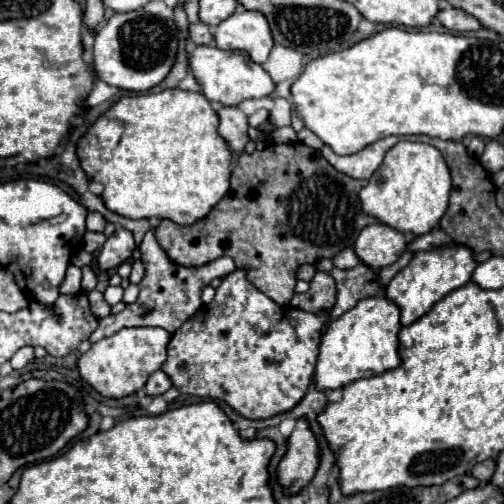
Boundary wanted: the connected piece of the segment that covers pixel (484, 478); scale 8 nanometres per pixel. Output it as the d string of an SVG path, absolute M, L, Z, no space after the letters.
M488 459L488 461L482 461L480 465L476 465L476 467L472 469L472 475L474 475L476 479L480 479L482 483L488 483L488 481L492 479L494 471L496 471L496 459Z

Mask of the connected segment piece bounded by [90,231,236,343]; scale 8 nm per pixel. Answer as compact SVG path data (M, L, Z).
M148 231L144 235L144 241L140 243L140 253L142 253L142 261L144 261L144 267L146 267L146 275L138 283L138 287L140 287L138 299L134 303L126 305L126 309L122 313L108 315L108 317L100 319L98 329L90 335L90 343L96 343L96 341L100 341L100 339L104 339L108 335L114 335L116 331L120 331L124 327L140 327L140 325L162 327L168 333L174 333L184 321L188 321L202 307L202 299L200 299L202 289L206 285L210 285L212 279L226 277L228 273L232 273L236 269L236 265L234 265L234 261L230 257L220 257L220 259L210 261L210 263L200 265L200 267L178 265L158 245L152 231Z

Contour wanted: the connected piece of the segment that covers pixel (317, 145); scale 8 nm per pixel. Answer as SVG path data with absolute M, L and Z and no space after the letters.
M302 129L302 131L298 133L298 141L302 141L302 143L308 145L308 147L314 147L314 149L322 149L322 145L324 145L310 129Z

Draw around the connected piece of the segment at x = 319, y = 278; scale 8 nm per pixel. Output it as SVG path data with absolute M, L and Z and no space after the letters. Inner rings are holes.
M318 271L314 275L314 279L310 281L310 289L306 293L296 293L290 301L292 307L296 309L304 309L310 313L326 313L334 307L336 303L336 287L334 287L334 279L330 273L322 273Z

